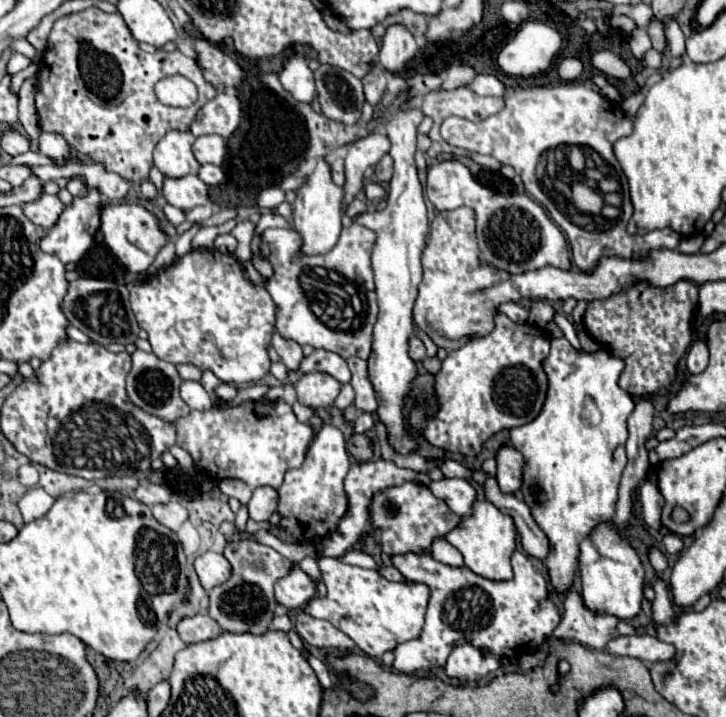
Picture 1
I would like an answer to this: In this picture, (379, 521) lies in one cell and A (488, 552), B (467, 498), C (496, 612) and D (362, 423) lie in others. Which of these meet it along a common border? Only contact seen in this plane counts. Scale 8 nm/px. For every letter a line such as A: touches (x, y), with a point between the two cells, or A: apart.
A: touches (453, 528)
B: touches (445, 502)
C: touches (410, 551)
D: apart

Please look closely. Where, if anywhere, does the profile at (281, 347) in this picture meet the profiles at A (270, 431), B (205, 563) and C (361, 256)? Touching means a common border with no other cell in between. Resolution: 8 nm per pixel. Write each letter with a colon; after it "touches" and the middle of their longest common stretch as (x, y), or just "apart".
A: apart
B: apart
C: touches (288, 339)

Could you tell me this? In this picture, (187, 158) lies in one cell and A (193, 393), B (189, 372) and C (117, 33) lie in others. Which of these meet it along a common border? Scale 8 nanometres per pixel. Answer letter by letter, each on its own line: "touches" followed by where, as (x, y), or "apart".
A: apart
B: apart
C: touches (163, 137)

